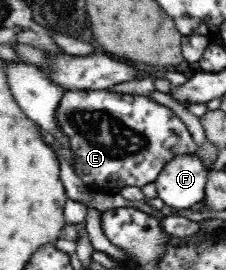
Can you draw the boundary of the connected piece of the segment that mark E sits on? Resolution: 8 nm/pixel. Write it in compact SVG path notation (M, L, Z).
M66 90L56 110L58 129L68 137L74 153L72 168L84 185L98 186L102 194L120 194L122 188L142 188L154 183L165 164L176 155L196 154L196 144L186 124L174 112L144 95L114 93L104 90Z

